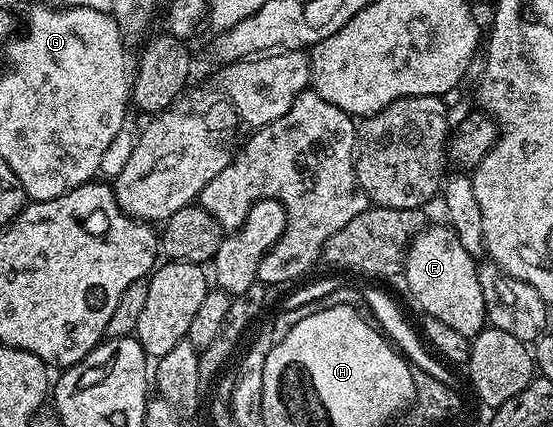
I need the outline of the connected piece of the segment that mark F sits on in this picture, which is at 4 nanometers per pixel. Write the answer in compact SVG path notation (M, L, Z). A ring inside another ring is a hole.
M429 225L418 231L405 249L403 280L425 315L444 321L451 325L451 329L472 337L487 325L483 290L477 276L478 266L478 260L463 249L451 226Z

